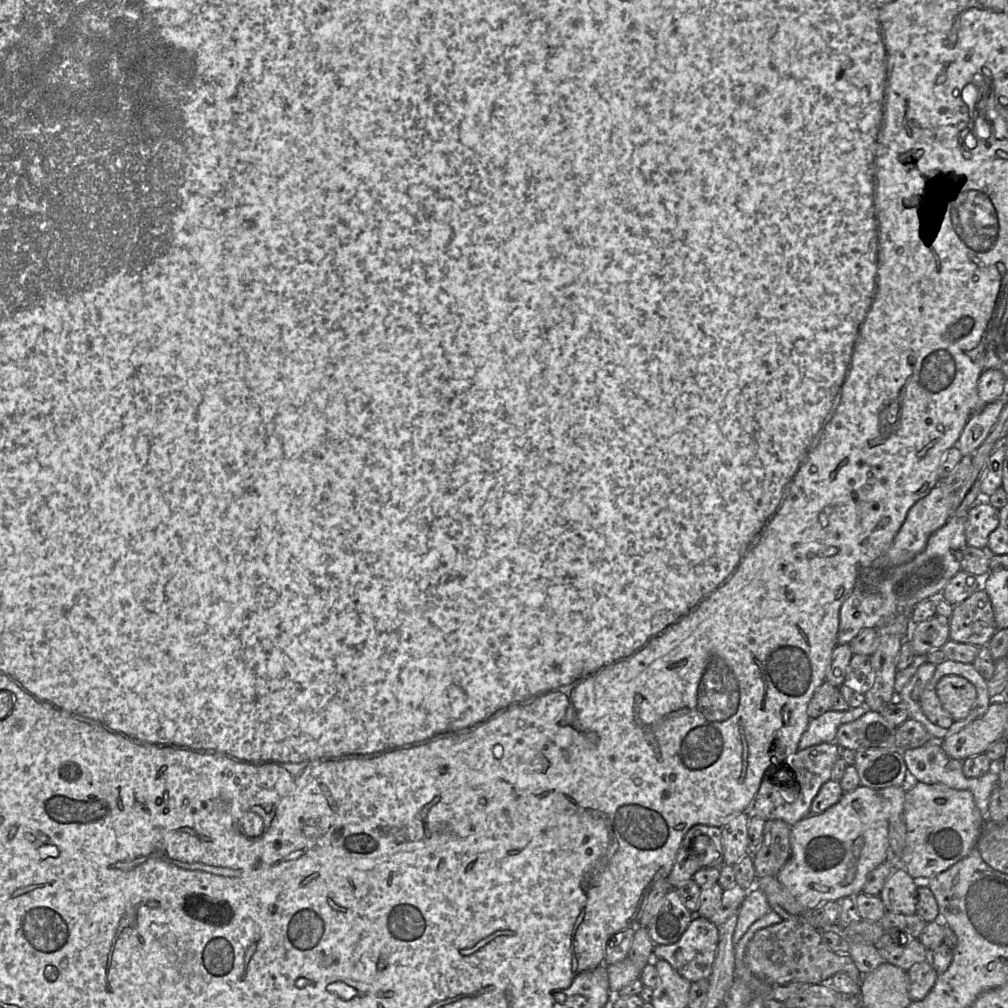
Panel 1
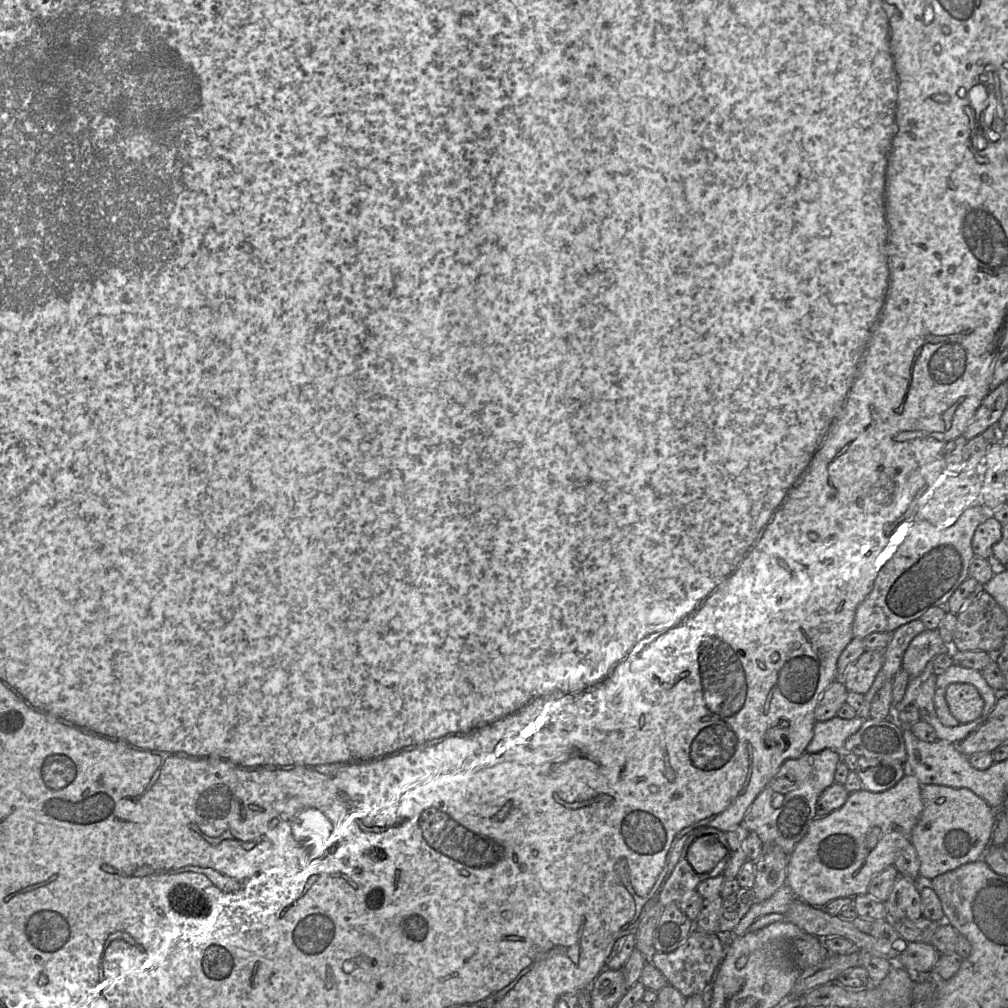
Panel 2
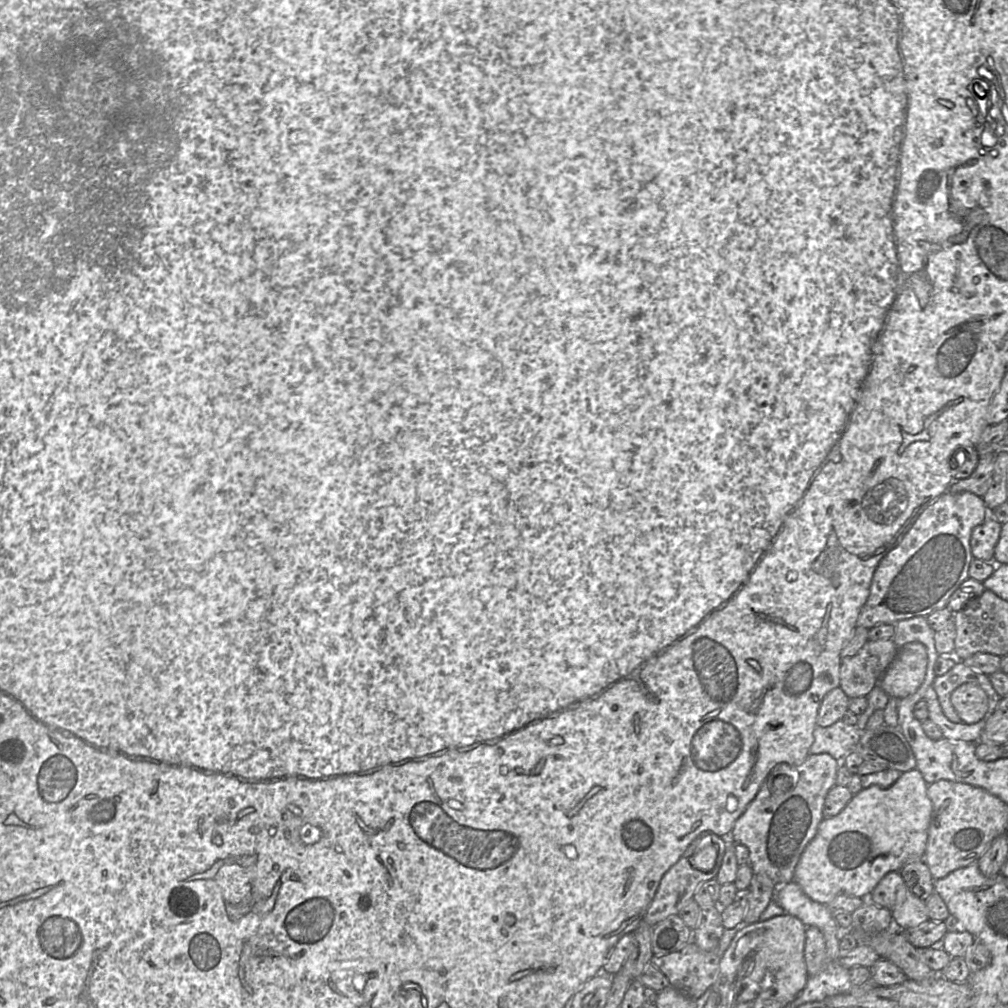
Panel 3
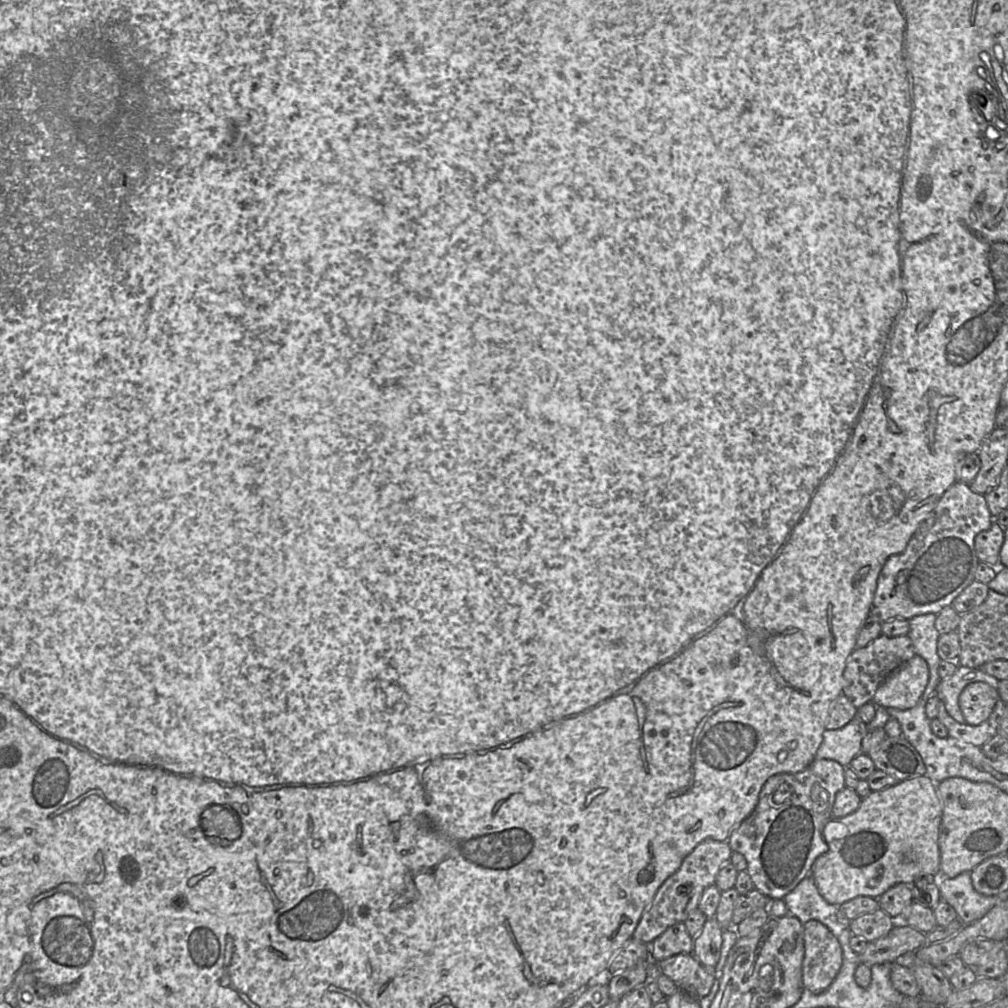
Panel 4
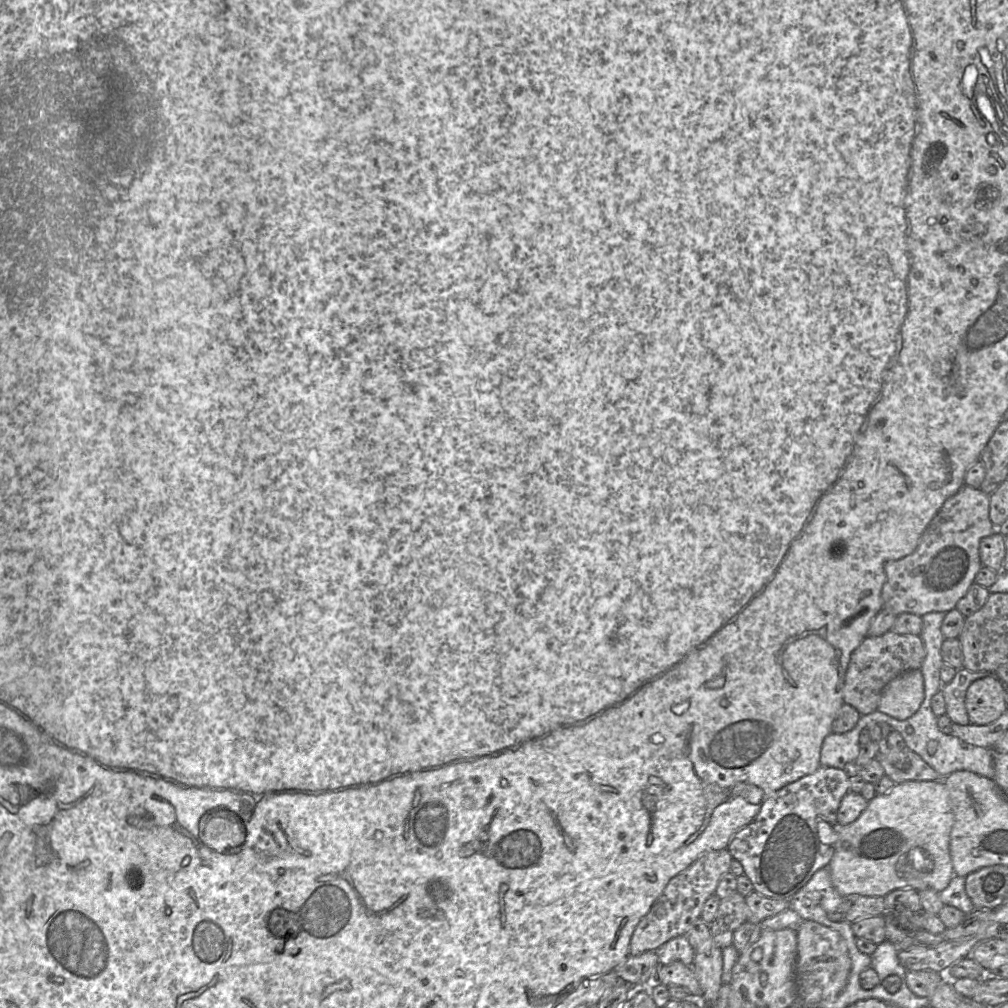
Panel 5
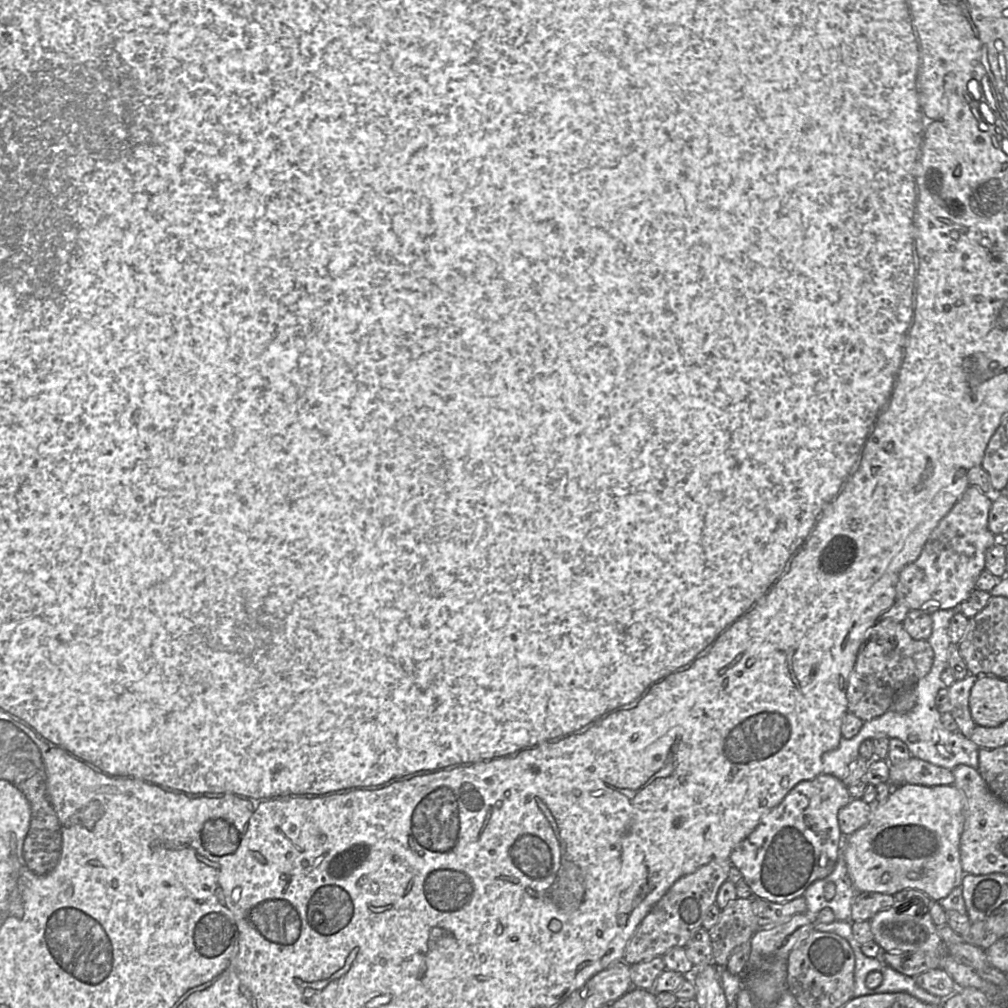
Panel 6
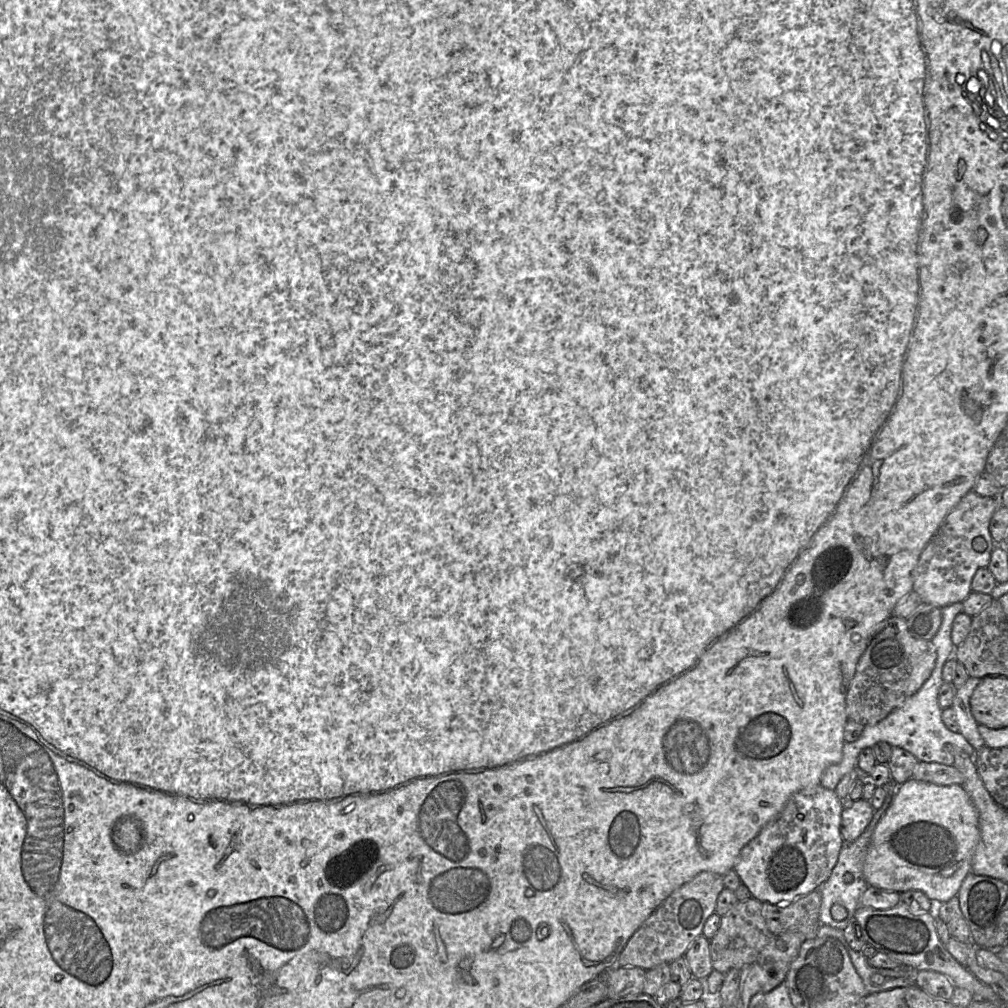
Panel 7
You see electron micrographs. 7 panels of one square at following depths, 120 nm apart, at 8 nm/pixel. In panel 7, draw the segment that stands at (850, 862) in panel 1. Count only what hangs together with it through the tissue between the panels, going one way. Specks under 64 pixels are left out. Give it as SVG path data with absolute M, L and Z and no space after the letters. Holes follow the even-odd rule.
M909 779L897 787L891 805L874 829L864 859L865 881L869 886L898 893L920 890L931 900L947 902L958 894L963 880L971 872L979 833L977 810L961 785L940 786Z

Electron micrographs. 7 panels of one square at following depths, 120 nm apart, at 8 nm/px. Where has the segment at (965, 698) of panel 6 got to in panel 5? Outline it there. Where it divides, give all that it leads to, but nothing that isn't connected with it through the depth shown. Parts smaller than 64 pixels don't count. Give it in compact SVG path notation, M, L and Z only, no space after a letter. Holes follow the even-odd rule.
M963 668L956 672L954 678L948 684L942 685L941 692L945 699L946 715L953 723L970 724L965 707L966 692L975 680L984 677L997 676L993 672L971 672Z

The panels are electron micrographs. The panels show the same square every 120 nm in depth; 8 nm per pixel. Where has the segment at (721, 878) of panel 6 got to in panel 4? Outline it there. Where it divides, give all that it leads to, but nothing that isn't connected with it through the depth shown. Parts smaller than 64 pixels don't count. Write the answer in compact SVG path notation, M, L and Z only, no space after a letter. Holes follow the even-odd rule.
M706 839L699 843L685 857L679 869L660 886L639 920L632 938L645 944L651 944L667 928L676 923L684 922L690 912L698 908L703 891L715 884L720 868L731 861L731 854L732 850L728 841Z

